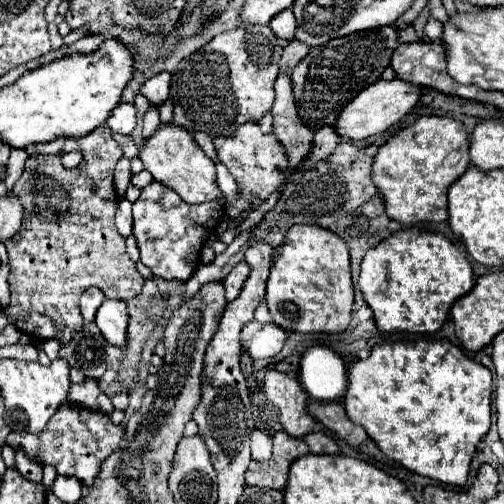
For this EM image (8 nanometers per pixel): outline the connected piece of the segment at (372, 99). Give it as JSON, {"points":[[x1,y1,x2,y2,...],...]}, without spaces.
{"points":[[399,78,391,82,377,80,375,84,371,84,371,88,365,88,363,92,359,92,359,96,355,96,355,100,347,104,347,108,343,108,343,112,339,114,339,120,335,120,333,124,335,132,341,138,349,138,349,140,363,140,367,136,381,134,393,124,397,124,419,102,419,96,421,96,419,86,413,86]]}

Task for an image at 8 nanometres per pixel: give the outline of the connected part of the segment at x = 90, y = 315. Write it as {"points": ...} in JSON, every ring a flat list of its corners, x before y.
{"points":[[87,288,81,294,79,306,81,306,81,314,83,314,85,322,93,322,95,320,95,314,97,314,99,306,103,304,103,300,105,300,105,296,103,296,103,292,99,288]]}

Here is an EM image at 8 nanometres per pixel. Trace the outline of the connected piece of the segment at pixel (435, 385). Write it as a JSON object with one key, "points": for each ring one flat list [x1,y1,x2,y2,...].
{"points":[[409,340,409,342,397,342,397,344,377,344,371,350,371,356,367,360,359,360,347,370,347,376,349,376,349,382,347,382,347,392,343,398,347,416,351,422,361,424,367,430,367,434,375,440,375,444,381,448,383,454,397,460,407,470,411,470,419,476,427,476,427,478,433,478,433,480,439,480,445,484,453,484,453,486,465,486,467,476,469,476,471,456,475,454,479,440,487,434,487,430,491,426,491,372,483,364,465,356,457,346,453,346,447,340]]}

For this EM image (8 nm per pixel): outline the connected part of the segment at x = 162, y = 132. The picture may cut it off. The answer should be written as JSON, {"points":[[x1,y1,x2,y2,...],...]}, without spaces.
{"points":[[175,124,161,126,149,140,145,140,145,148,139,158,157,182,175,190,187,204,201,204,205,200,223,198,223,192,217,186,217,172,213,160,203,154,203,150,197,146,197,142,189,136,187,130]]}

